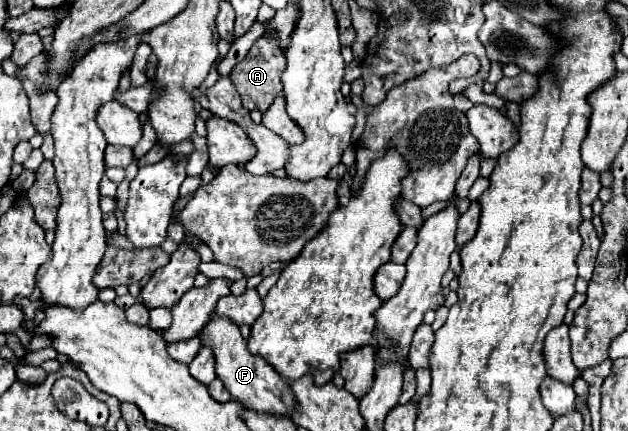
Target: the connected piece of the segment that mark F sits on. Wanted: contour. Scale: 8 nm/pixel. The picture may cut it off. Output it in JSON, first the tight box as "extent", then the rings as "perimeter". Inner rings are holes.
{"extent":[200,315,298,415],"perimeter":[[[212,315],[210,323],[202,329],[200,335],[202,343],[210,345],[216,357],[216,375],[222,379],[224,387],[232,395],[232,399],[240,401],[246,409],[258,411],[258,413],[270,413],[270,415],[292,415],[298,409],[296,397],[288,385],[286,379],[282,379],[274,369],[258,355],[252,355],[246,347],[246,341],[240,335],[240,329],[234,321],[226,317]]]}

